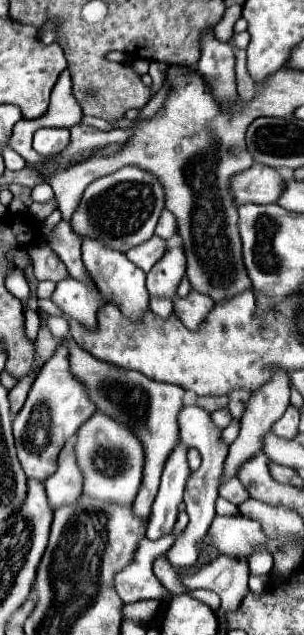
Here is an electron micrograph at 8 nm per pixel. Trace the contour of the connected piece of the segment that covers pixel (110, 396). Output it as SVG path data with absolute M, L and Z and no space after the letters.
M72 338L62 340L62 344L68 348L70 372L84 384L92 404L96 404L96 410L104 412L106 416L110 416L116 422L130 428L132 434L144 446L144 478L142 478L142 486L138 490L132 510L136 516L147 519L151 513L156 492L158 492L164 464L166 464L170 452L174 450L174 446L178 444L176 416L182 408L184 390L178 386L172 386L172 384L156 382L148 376L140 376L140 372L126 370L126 368L114 366L114 364L106 364L104 360L98 360L90 352L82 350Z

